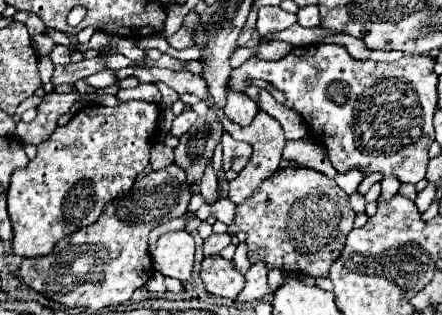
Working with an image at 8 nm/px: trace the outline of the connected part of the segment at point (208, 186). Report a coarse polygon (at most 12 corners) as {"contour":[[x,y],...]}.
{"contour":[[213,160],[205,164],[199,190],[209,204],[215,202],[217,176]]}

